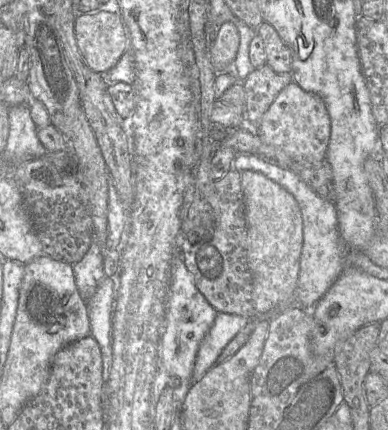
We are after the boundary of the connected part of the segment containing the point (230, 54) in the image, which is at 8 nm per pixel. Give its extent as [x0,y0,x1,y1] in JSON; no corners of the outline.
[211,21,240,72]

